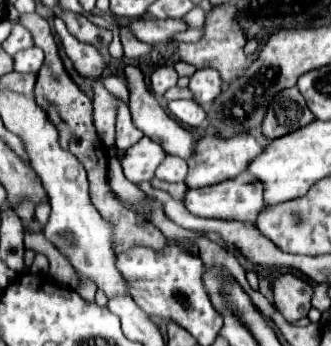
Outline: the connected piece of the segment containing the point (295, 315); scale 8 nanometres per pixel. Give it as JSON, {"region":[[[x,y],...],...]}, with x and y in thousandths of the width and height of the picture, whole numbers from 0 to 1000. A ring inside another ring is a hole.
{"region":[[[852,795],[828,812],[828,882],[864,928],[900,928],[931,910],[943,824],[894,795]]]}

